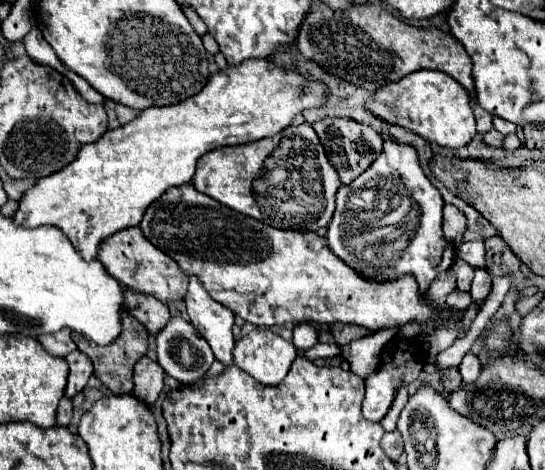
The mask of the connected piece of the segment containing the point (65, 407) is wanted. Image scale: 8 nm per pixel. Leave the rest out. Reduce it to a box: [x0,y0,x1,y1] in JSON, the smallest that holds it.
[57,398,73,426]

